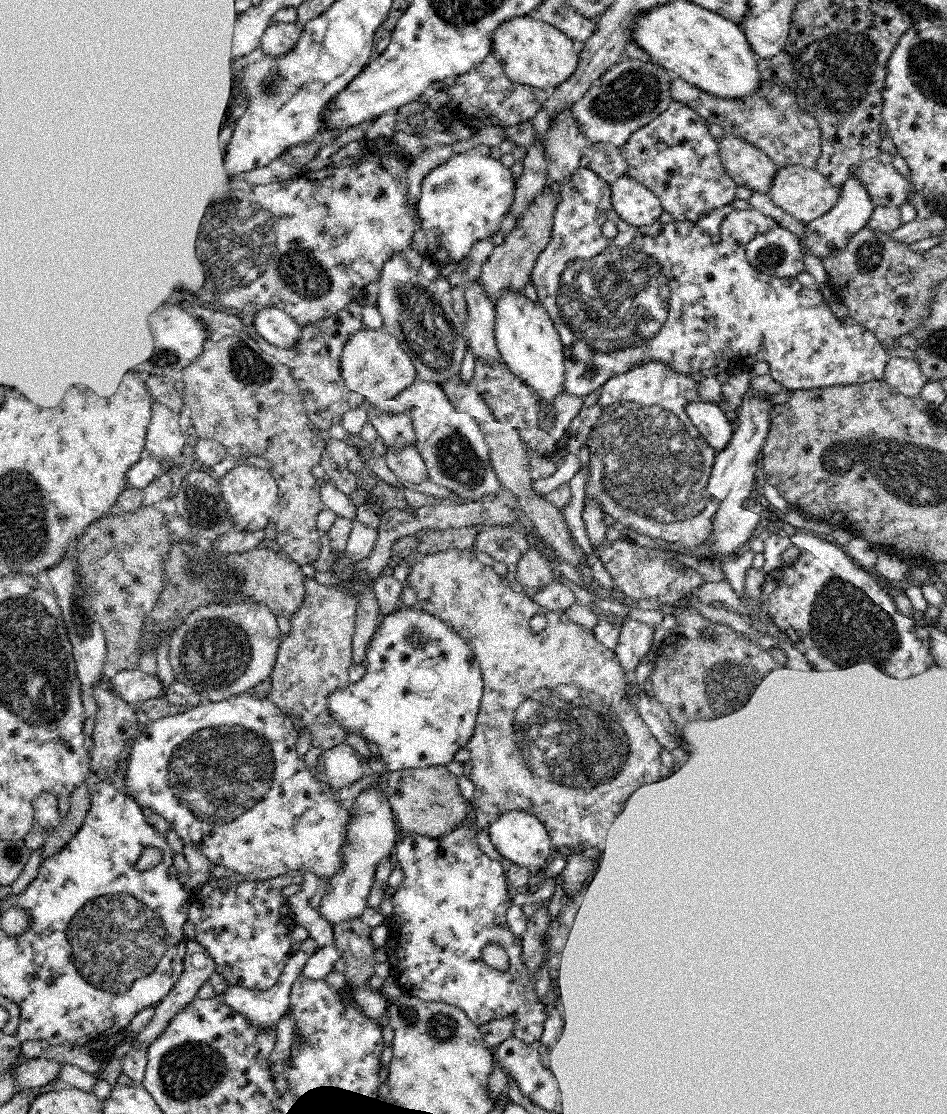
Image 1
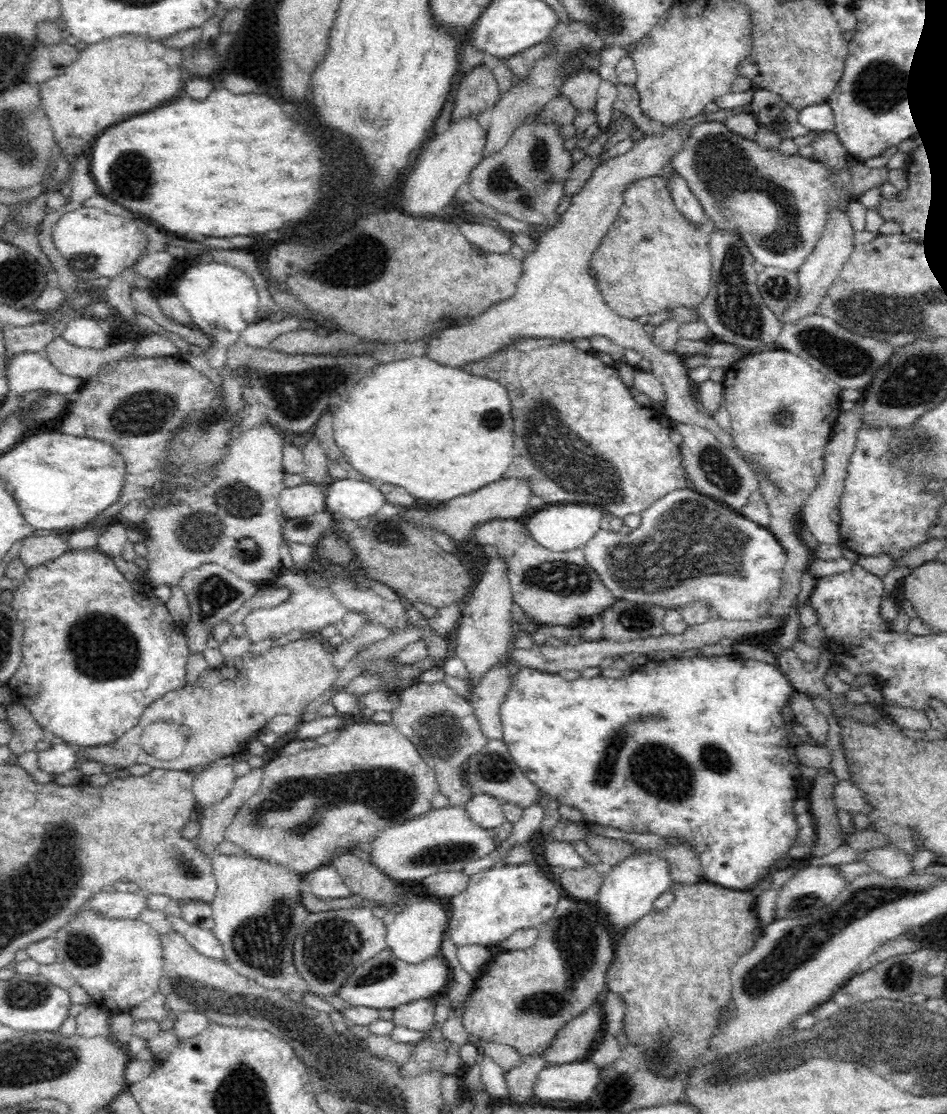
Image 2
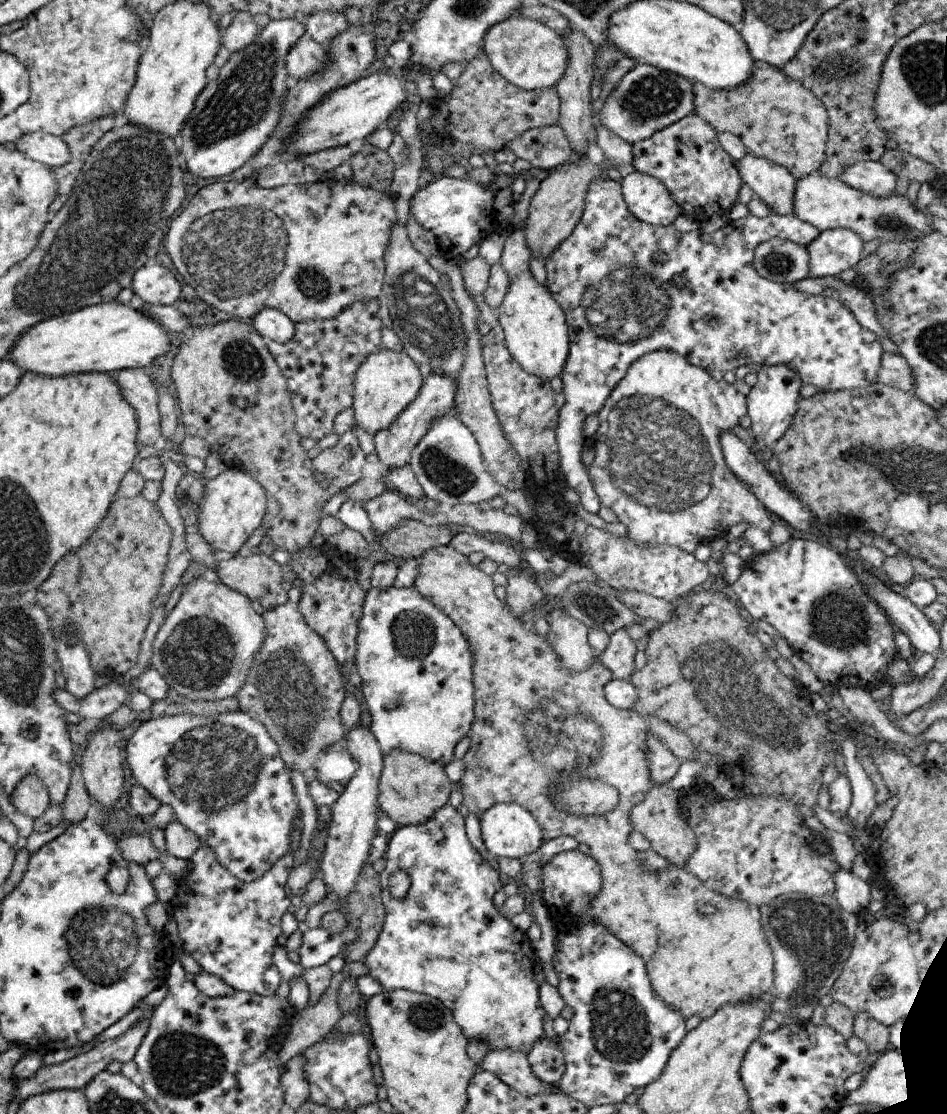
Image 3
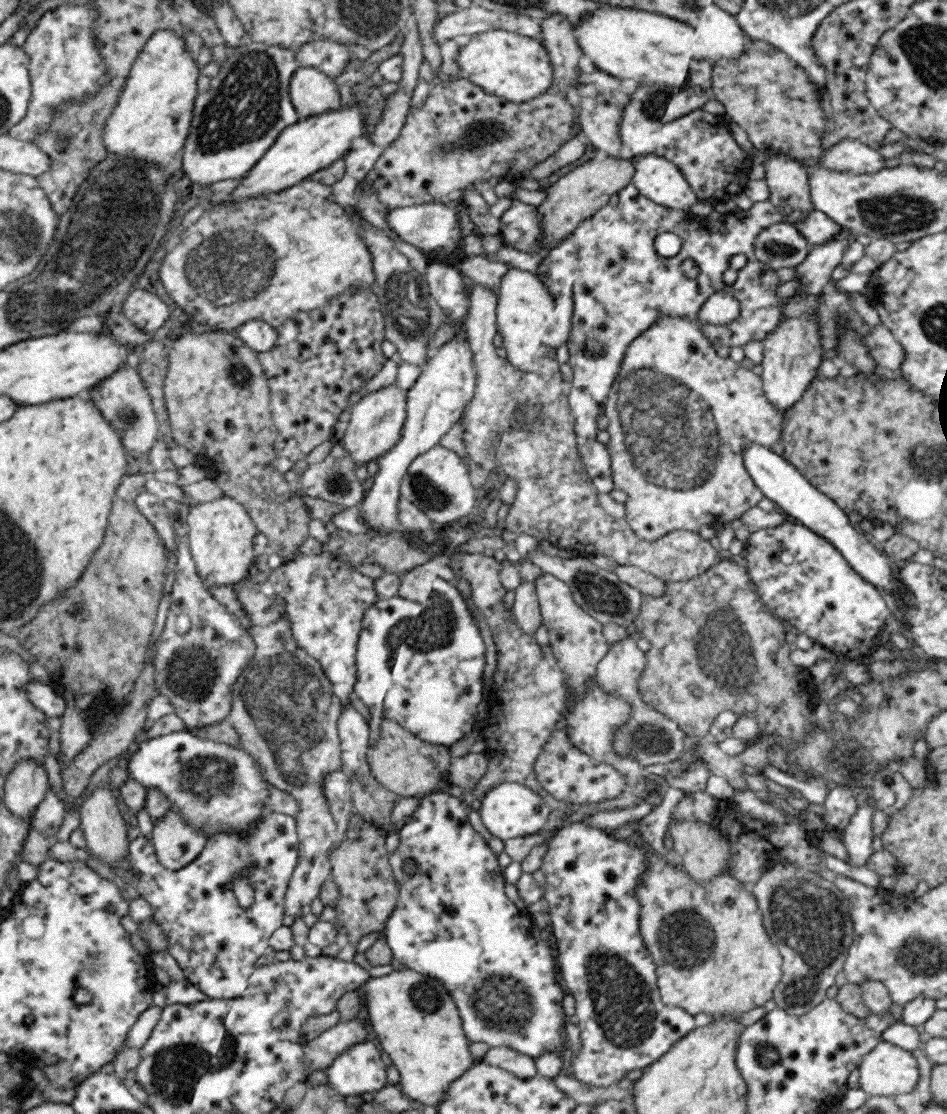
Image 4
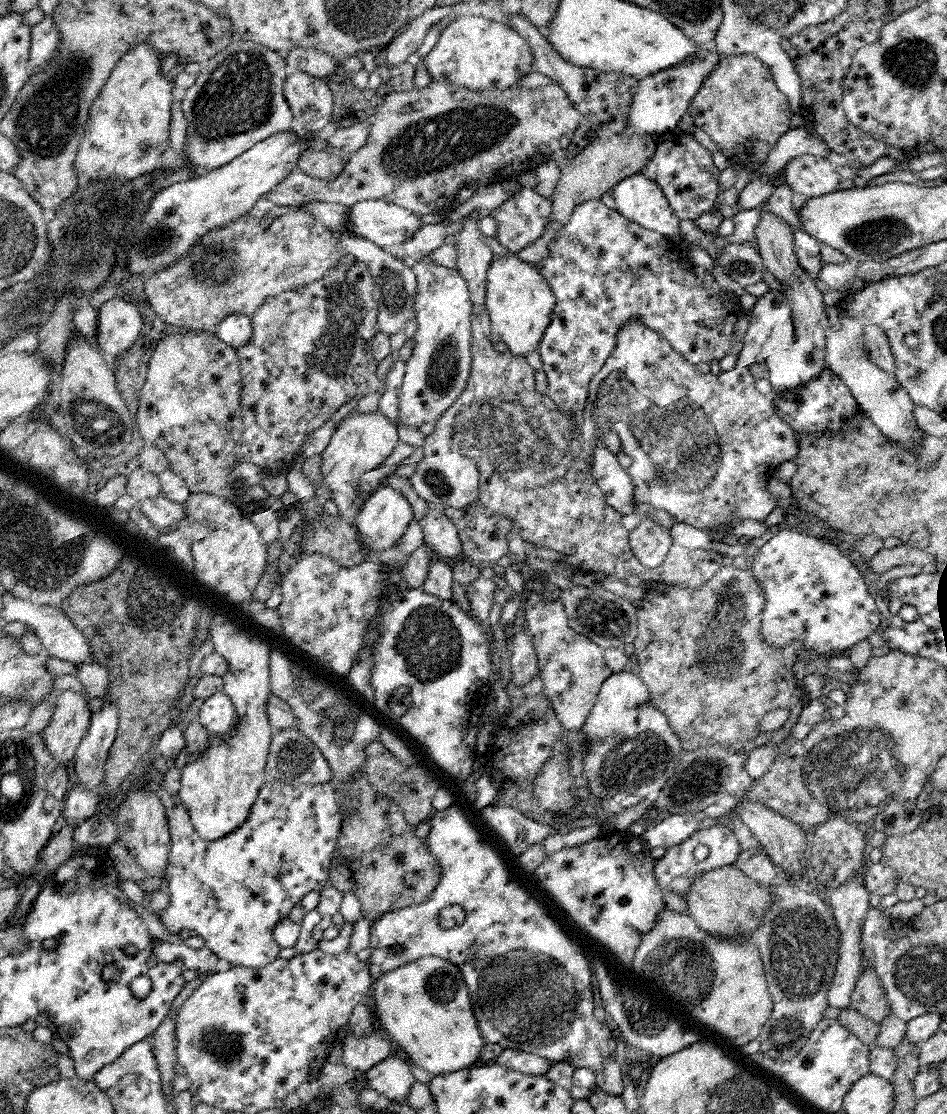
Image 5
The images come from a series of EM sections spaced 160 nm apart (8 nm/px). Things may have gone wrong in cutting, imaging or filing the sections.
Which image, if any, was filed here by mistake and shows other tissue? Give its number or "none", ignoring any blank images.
2

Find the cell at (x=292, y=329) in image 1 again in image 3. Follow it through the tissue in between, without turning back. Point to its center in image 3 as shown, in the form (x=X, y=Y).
(x=275, y=326)

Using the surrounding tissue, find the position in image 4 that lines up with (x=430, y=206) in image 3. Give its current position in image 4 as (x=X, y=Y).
(x=423, y=220)

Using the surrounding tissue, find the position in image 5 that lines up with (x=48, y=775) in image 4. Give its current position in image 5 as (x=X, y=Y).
(x=85, y=738)

